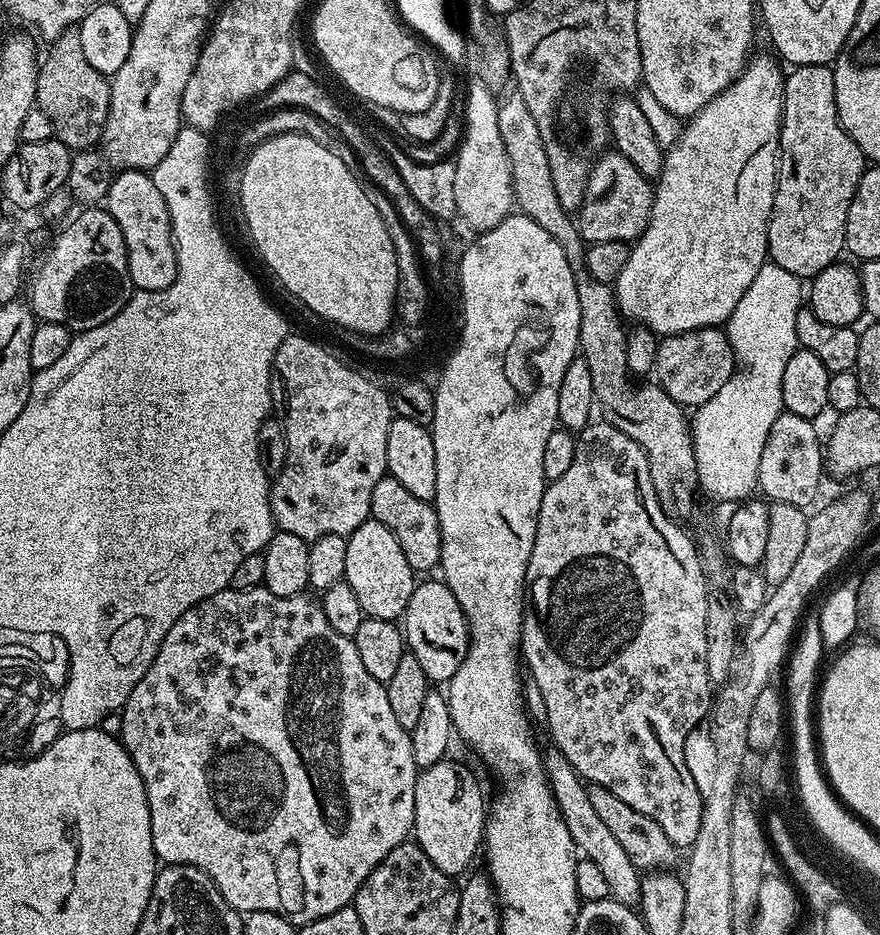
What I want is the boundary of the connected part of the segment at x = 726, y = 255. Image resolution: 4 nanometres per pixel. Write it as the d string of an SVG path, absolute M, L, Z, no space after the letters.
M753 55L745 64L744 73L726 90L722 90L722 94L714 97L701 112L697 112L695 116L691 117L681 127L678 142L674 142L672 147L665 151L664 168L654 184L650 222L643 234L631 245L626 266L622 270L622 274L618 274L614 285L616 305L620 308L620 315L625 321L631 322L633 320L631 322L633 325L646 327L660 338L699 328L715 328L723 325L730 318L734 306L738 306L742 294L746 294L746 290L750 290L750 282L754 282L758 270L762 270L762 266L769 259L768 223L772 217L774 194L776 193L780 126L784 122L784 78L786 72L780 67L782 67L781 61L775 55Z

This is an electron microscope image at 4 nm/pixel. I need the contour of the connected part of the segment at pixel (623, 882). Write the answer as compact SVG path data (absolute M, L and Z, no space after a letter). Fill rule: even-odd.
M555 750L545 751L542 756L544 762L544 773L548 779L550 790L556 799L558 810L566 822L566 830L570 830L570 838L574 841L577 849L587 859L593 860L602 870L602 875L606 877L608 895L619 902L619 904L635 905L640 898L640 881L642 879L641 869L630 862L630 854L622 850L621 844L614 839L614 834L598 818L598 813L590 803L590 794L585 781L576 773L574 766L560 752Z

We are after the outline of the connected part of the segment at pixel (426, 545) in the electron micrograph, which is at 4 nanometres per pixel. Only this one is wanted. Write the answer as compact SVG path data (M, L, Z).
M386 474L374 486L374 494L370 494L370 506L371 519L382 522L382 526L386 526L386 530L398 538L398 546L402 546L402 554L406 554L406 562L410 562L413 572L428 574L431 568L439 565L442 534L438 526L438 514L429 501L410 494L410 490L406 490L398 478Z

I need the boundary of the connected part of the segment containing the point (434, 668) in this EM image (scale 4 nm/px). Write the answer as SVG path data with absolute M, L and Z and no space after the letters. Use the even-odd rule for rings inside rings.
M424 578L417 583L414 594L410 594L410 602L406 606L402 617L402 631L404 634L404 643L407 651L414 654L414 658L418 658L418 663L422 665L422 670L426 670L426 678L429 682L447 682L454 678L458 666L462 666L462 662L468 653L468 616L462 610L462 606L458 606L458 598L454 598L454 594L449 590L443 579L428 580L432 578Z

